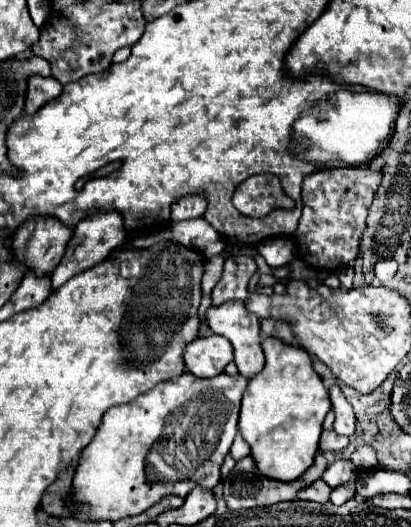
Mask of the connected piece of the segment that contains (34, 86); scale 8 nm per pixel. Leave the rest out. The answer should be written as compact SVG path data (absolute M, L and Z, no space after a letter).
M31 74L27 80L27 96L25 96L25 110L27 112L37 112L47 100L53 100L59 96L63 86L55 78L43 78L37 74Z

